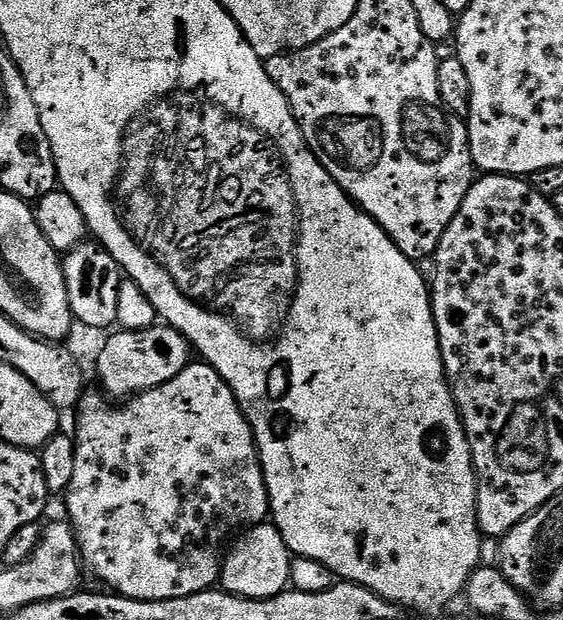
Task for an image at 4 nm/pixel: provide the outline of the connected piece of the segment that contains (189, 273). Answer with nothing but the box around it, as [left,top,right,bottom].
[106,86,306,350]

